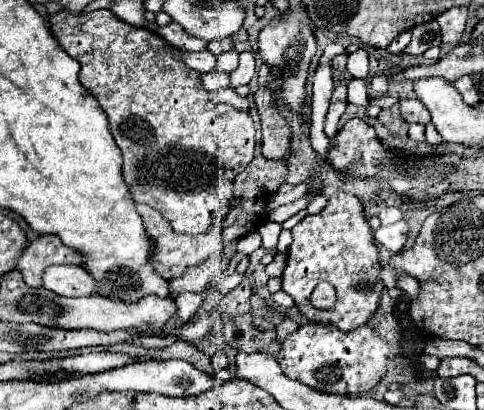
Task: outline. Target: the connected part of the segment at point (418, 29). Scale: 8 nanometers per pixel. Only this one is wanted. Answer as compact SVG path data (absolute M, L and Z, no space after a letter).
M436 20L424 24L424 26L414 26L412 28L412 40L410 44L404 48L404 54L410 56L420 56L422 52L426 52L432 46L440 46L440 26Z

